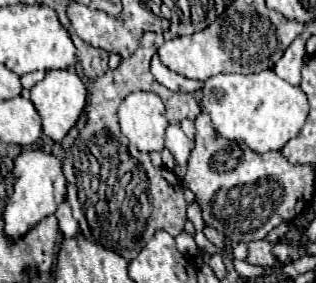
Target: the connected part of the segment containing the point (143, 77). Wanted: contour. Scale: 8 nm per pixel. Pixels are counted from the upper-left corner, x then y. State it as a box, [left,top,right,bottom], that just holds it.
[63,32,201,262]

